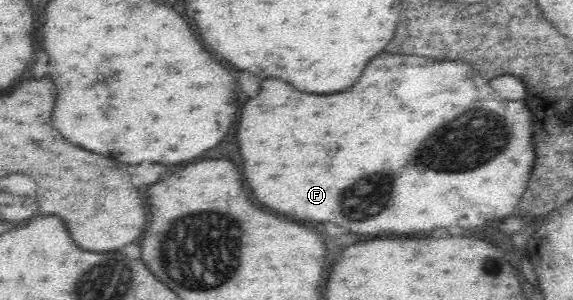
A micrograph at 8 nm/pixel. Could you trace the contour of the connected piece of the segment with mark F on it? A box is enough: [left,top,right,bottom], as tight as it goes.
[238,54,536,234]

